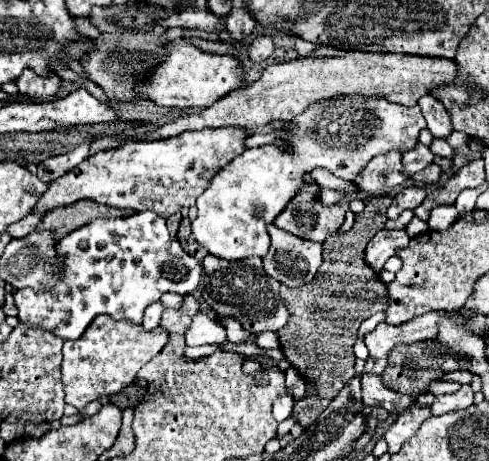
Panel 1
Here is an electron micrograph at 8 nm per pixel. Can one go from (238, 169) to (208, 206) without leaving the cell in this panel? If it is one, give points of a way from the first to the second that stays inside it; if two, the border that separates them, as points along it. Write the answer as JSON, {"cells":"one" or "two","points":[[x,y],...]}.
{"cells":"one","points":[[222,188]]}

